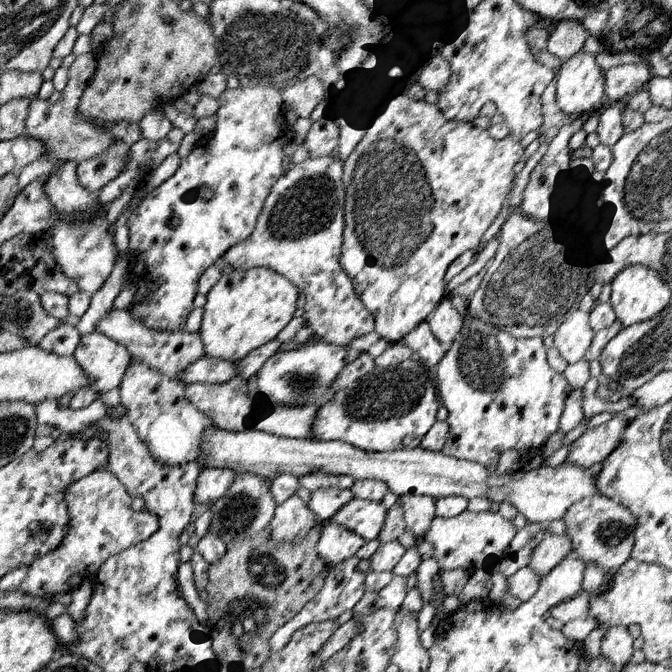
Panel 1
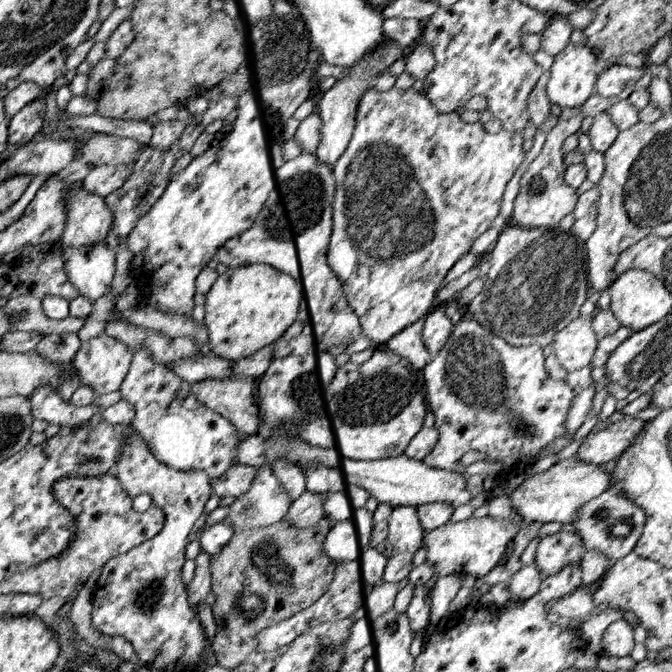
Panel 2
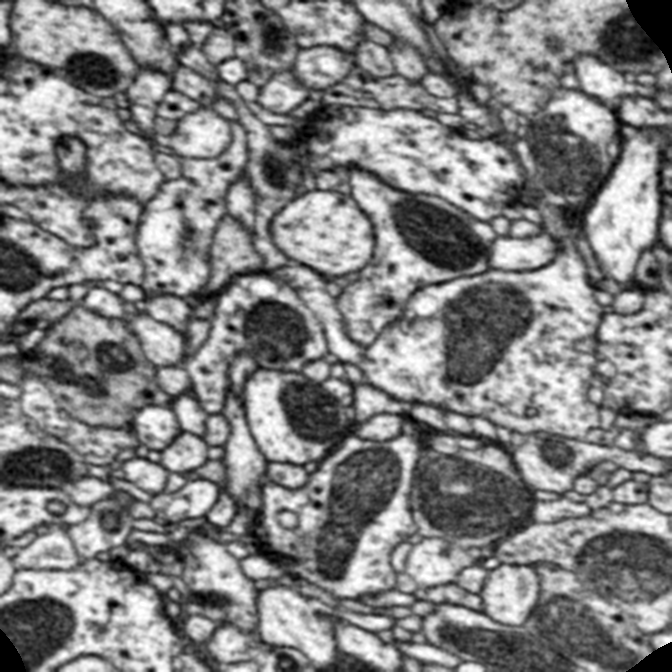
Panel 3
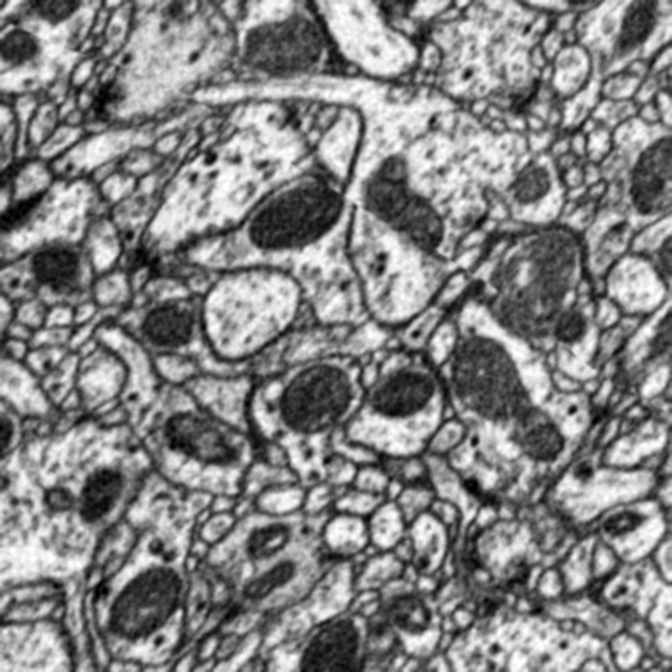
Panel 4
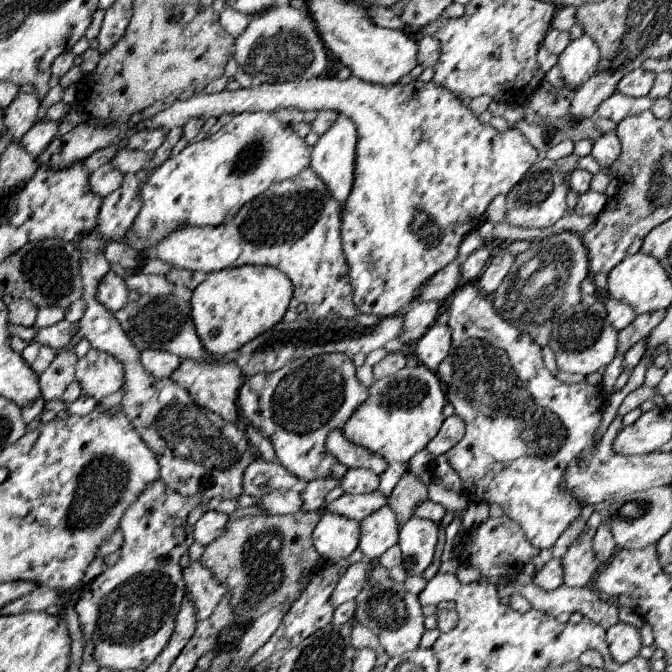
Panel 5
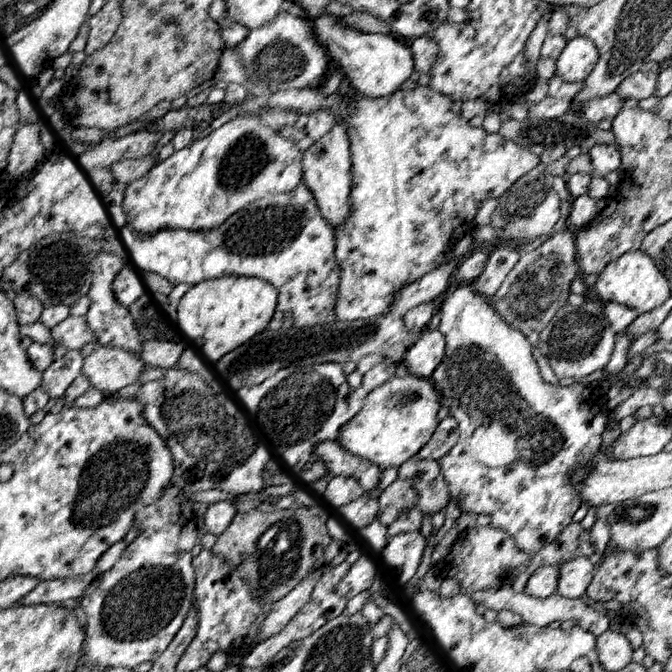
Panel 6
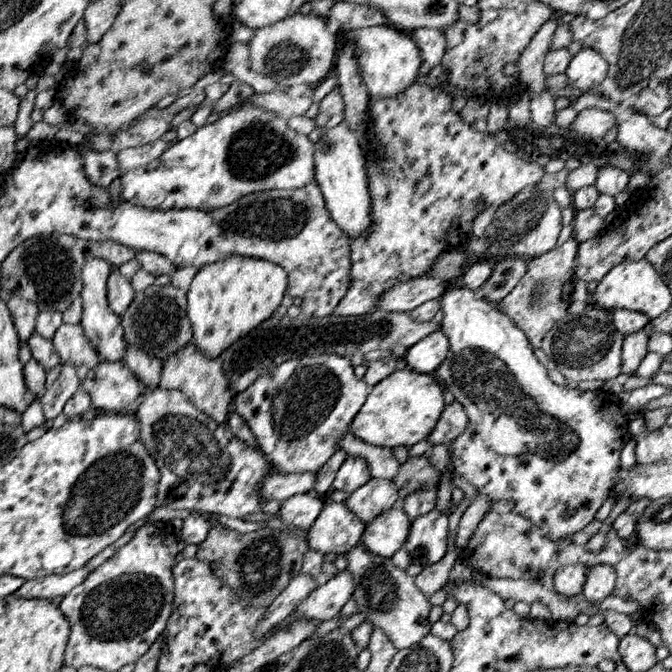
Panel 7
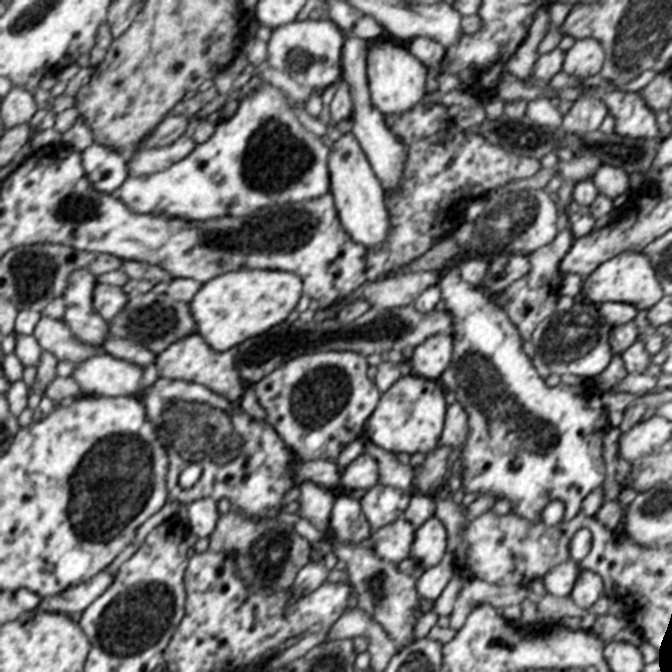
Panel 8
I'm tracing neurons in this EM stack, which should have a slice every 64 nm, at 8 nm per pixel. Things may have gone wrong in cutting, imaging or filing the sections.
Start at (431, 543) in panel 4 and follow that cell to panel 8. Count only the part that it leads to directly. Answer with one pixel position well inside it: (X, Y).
(431, 541)

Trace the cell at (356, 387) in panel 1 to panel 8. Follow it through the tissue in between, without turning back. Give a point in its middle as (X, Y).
(413, 414)

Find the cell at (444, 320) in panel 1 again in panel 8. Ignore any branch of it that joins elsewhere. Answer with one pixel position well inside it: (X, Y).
(430, 360)

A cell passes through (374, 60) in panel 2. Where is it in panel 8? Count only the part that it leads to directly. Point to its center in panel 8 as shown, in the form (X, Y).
(359, 196)

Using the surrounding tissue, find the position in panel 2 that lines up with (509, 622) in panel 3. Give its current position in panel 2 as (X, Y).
(665, 308)

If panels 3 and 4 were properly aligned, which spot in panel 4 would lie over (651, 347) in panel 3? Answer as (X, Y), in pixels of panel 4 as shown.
(478, 58)

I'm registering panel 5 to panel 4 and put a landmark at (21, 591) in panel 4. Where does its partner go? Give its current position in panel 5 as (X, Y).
(9, 586)

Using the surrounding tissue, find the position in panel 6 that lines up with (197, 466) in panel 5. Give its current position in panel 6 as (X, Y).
(210, 457)

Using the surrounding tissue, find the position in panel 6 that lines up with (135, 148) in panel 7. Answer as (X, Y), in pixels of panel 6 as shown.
(133, 159)

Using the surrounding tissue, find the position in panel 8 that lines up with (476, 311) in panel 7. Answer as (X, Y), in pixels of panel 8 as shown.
(474, 304)

